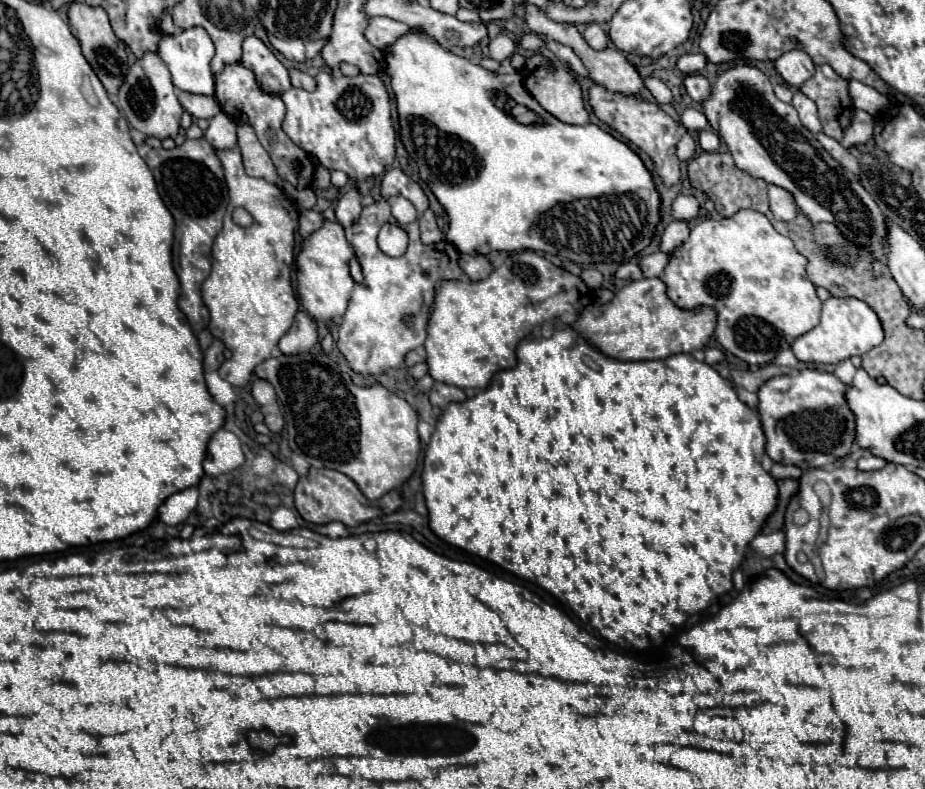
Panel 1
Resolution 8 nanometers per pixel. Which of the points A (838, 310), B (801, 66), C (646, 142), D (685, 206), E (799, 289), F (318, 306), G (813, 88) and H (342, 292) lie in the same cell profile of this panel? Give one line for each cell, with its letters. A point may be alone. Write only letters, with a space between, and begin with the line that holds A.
A
B
C
D
E
F H
G

